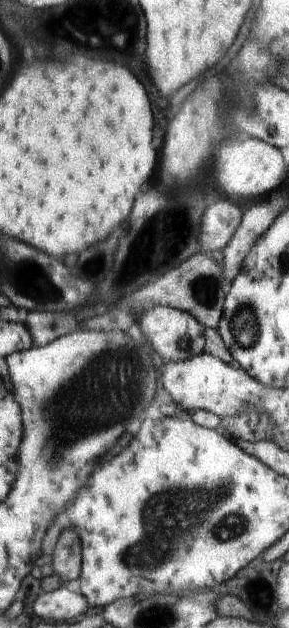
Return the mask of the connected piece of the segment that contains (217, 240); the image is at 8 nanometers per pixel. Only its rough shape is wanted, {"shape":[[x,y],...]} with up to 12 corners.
{"shape":[[230,198],[204,211],[200,254],[222,253],[243,213]]}

